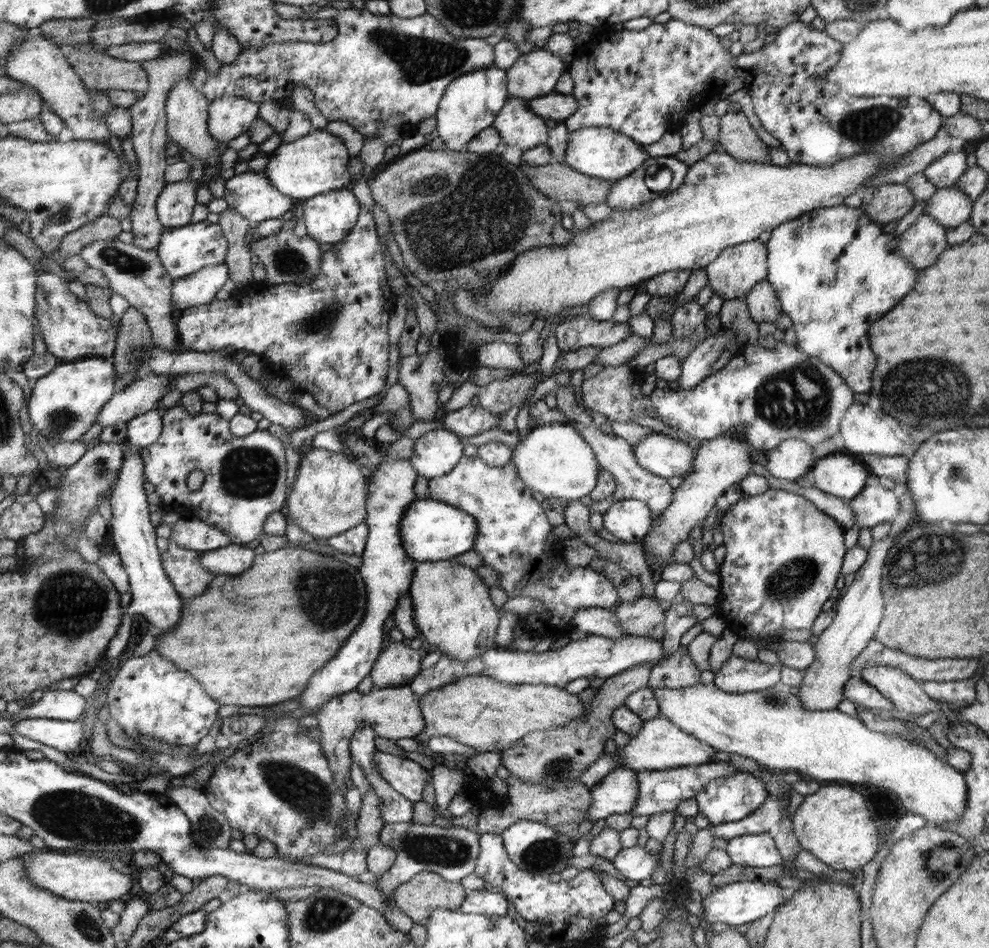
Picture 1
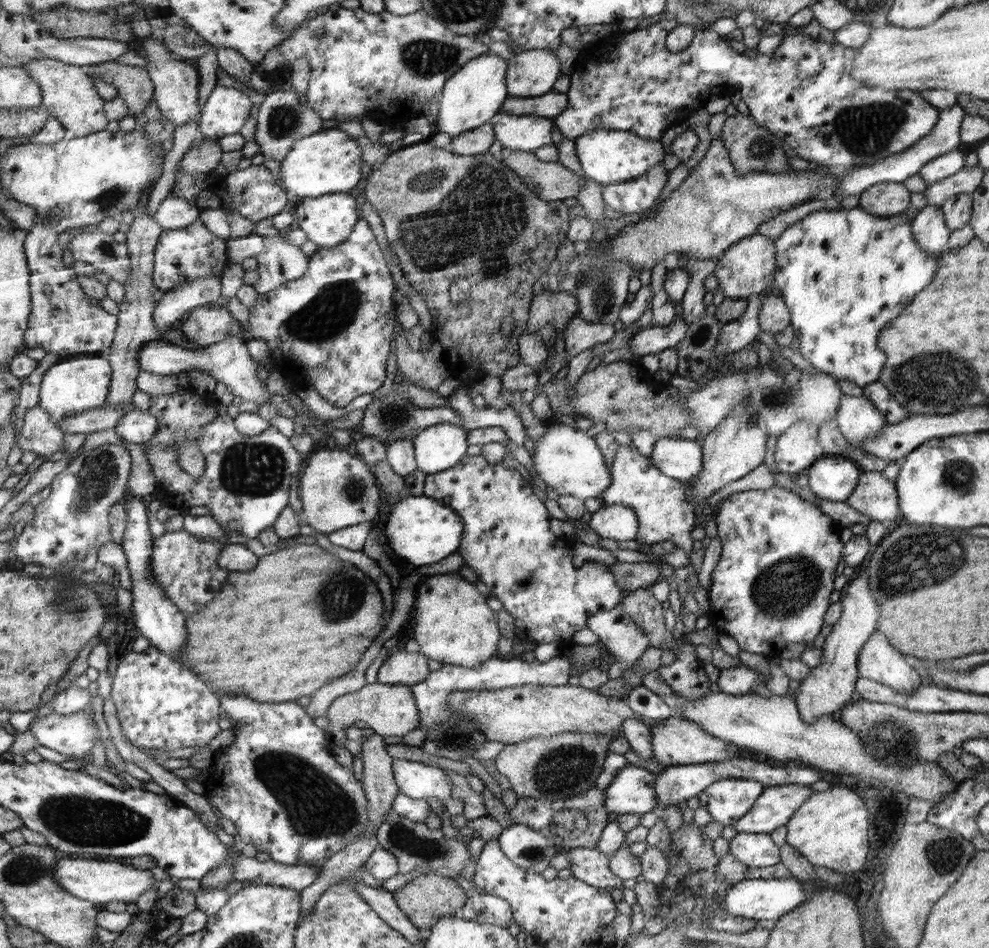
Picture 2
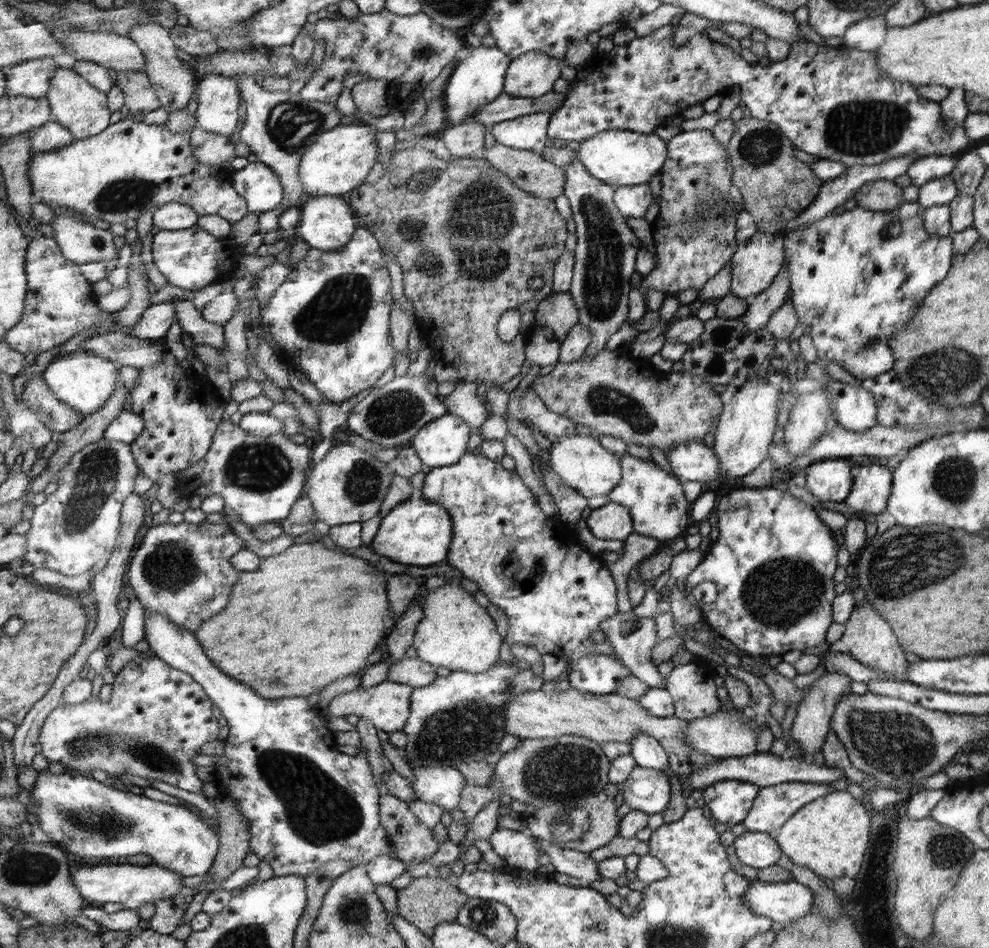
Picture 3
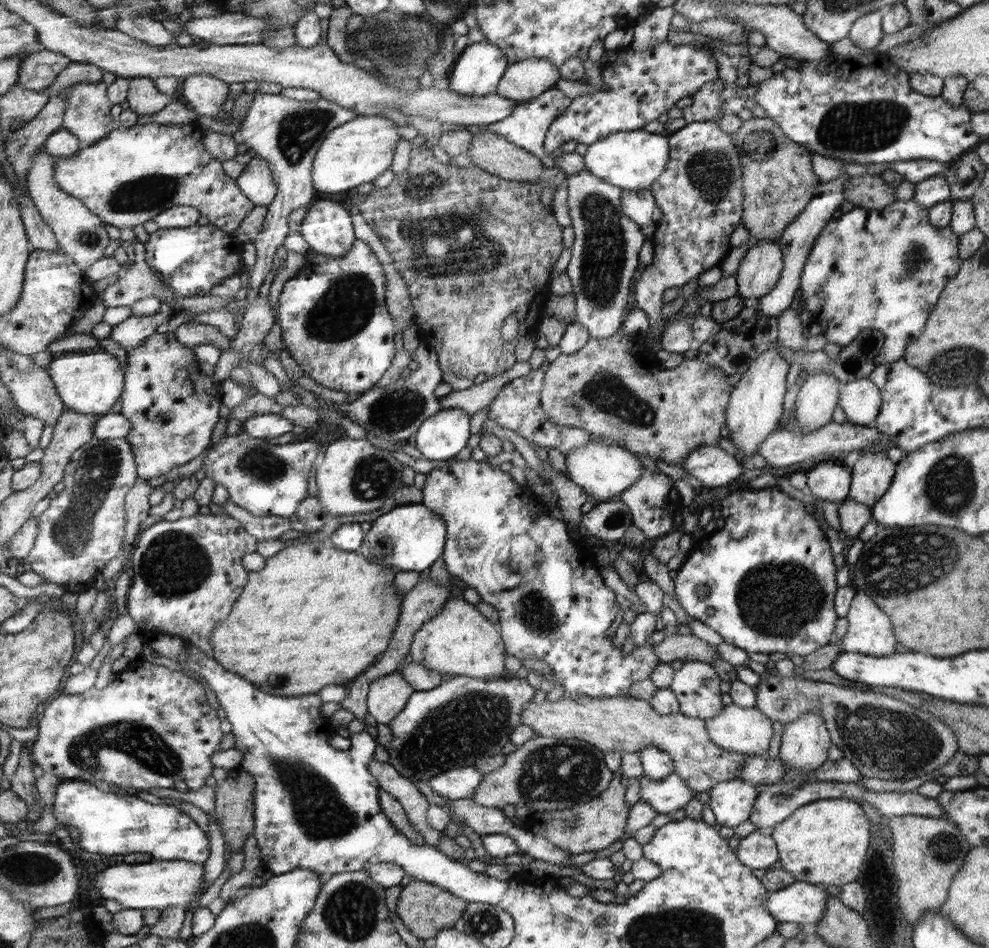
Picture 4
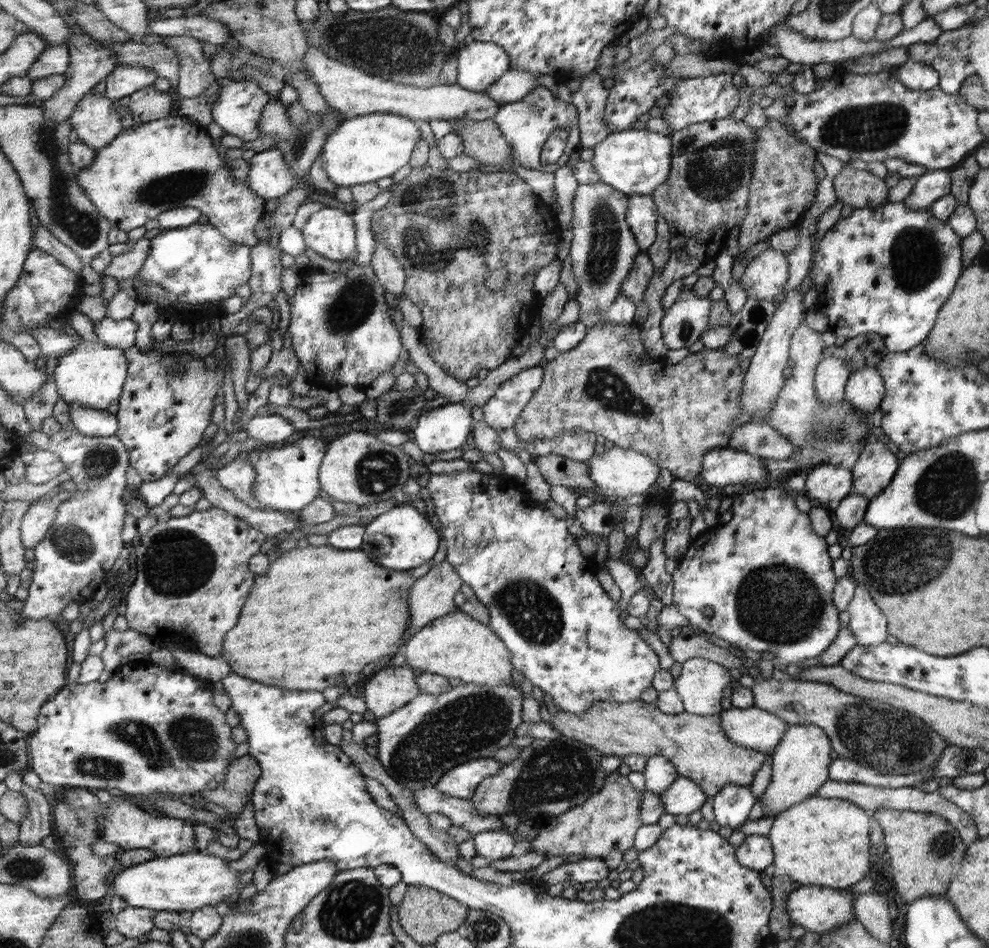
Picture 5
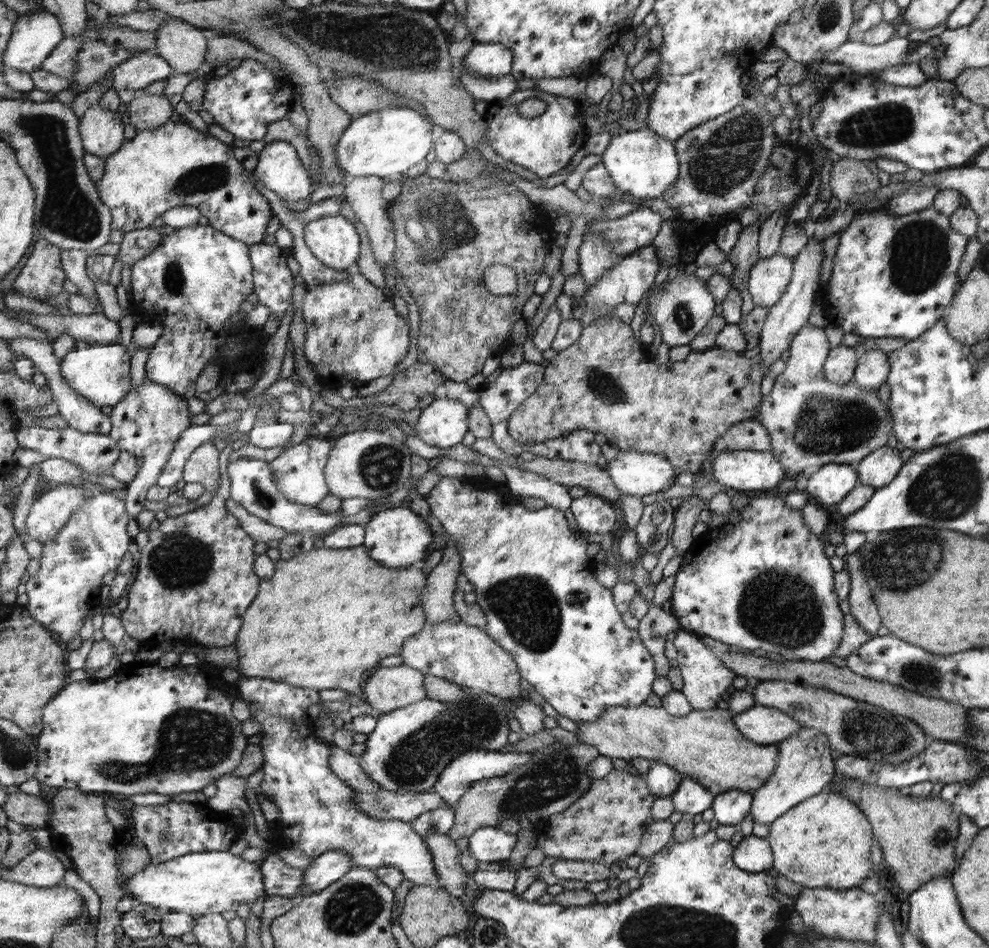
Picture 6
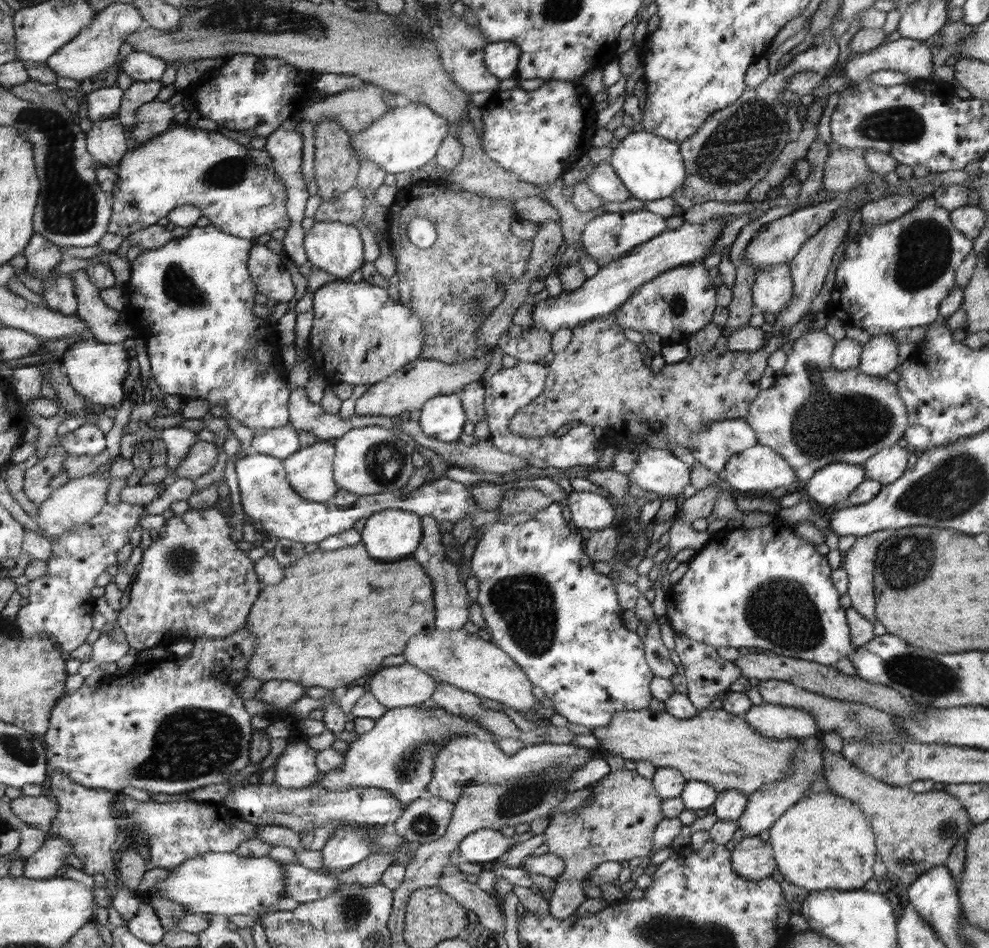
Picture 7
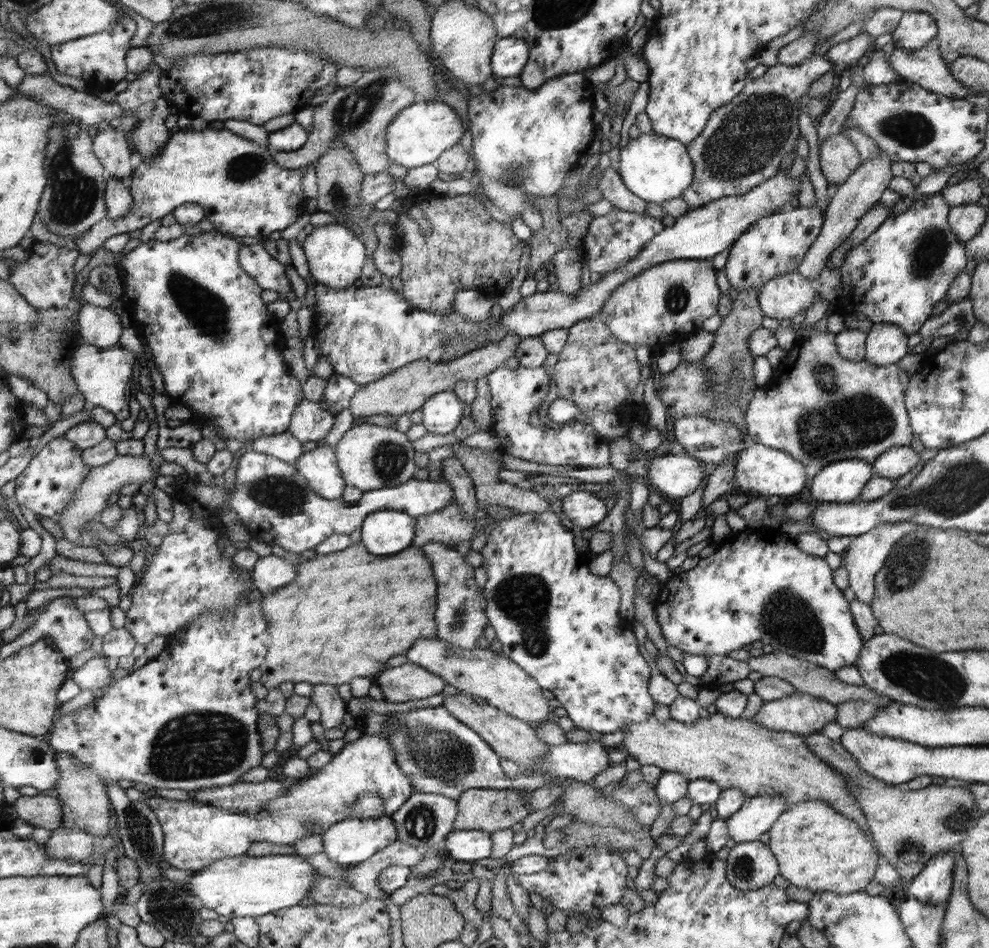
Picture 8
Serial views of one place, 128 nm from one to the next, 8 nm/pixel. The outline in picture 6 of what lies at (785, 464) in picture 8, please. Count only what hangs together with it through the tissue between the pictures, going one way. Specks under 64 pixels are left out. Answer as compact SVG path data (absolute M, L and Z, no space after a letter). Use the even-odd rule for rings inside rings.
M728 451L714 457L709 472L732 493L774 488L784 470L772 451Z

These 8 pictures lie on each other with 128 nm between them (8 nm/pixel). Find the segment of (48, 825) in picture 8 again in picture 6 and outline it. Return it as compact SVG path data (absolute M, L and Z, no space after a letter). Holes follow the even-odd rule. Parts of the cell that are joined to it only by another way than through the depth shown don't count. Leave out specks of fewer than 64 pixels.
M20 791L10 794L4 806L10 820L34 828L47 827L50 818L48 809L50 808L40 796Z

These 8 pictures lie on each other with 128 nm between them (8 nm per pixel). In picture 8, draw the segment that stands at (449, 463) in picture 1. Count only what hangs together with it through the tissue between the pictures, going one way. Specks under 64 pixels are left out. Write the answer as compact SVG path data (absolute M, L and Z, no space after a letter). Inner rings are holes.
M453 390L431 396L420 407L422 424L428 432L446 436L458 426L464 414L464 403Z

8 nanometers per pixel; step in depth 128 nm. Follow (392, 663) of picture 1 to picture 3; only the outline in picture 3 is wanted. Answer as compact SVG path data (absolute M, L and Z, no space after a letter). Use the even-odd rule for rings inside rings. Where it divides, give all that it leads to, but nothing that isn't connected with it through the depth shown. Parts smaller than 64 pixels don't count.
M404 656L388 668L387 681L416 688L430 687L436 680L434 666L420 658Z

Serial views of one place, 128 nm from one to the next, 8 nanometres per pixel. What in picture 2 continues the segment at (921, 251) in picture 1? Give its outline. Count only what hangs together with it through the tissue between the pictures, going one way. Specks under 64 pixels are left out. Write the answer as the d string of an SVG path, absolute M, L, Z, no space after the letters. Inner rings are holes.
M927 205L913 218L912 232L916 242L926 252L938 256L947 249L951 231L940 207Z

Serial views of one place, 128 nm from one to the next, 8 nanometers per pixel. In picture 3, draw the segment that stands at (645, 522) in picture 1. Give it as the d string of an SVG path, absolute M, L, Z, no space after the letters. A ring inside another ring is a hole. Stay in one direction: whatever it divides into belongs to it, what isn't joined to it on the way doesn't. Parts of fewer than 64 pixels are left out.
M610 501L597 509L592 509L586 523L596 538L606 540L626 540L633 534L633 516L626 508Z

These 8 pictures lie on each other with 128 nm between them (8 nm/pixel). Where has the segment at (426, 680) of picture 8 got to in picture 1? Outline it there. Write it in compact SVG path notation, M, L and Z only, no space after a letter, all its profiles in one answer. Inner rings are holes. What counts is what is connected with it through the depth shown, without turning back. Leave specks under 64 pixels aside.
M408 686L399 688L373 688L369 694L361 694L358 690L339 695L324 704L314 716L318 720L321 733L322 748L329 758L331 769L336 776L336 782L346 793L346 776L350 772L352 757L349 753L350 740L360 728L360 723L370 724L376 737L396 741L399 738L414 738L424 732L425 718L420 708L416 694Z

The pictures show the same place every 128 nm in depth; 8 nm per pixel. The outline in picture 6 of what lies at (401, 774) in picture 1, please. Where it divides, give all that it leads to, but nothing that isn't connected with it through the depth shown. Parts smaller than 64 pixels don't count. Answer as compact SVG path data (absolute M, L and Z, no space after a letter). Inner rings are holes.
M470 750L464 752L442 772L440 780L434 787L434 791L446 802L448 806L454 806L458 804L462 796L469 791L475 783L479 783L485 779L493 779L497 776L504 776L510 774L510 772L517 770L522 764L530 762L533 752L506 752L505 750Z

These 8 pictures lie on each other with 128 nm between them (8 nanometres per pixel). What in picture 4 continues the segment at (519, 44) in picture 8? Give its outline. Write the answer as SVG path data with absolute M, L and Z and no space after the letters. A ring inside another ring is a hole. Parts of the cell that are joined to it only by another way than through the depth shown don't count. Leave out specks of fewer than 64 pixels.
M486 40L468 44L451 66L448 87L462 96L493 95L509 63L498 45Z

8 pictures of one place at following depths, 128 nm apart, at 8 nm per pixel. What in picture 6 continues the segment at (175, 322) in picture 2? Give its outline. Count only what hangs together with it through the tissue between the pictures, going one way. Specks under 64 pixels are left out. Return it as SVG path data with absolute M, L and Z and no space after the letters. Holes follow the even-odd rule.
M103 313L75 314L70 316L46 316L34 314L28 319L16 318L20 322L44 329L52 340L68 333L76 341L96 344L116 344L121 336L118 322L107 318Z

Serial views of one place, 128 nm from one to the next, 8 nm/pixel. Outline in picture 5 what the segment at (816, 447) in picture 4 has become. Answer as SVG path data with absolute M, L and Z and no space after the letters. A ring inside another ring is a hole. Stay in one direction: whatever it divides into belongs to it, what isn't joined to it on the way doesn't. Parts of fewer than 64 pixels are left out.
M746 422L736 426L728 448L772 460L788 460L797 450L789 442L789 437L782 435L767 422L764 424Z

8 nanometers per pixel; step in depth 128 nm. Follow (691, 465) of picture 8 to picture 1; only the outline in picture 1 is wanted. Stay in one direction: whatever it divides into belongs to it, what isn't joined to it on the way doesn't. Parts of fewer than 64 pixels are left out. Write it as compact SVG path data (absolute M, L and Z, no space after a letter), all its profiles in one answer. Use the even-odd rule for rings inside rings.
M567 423L536 425L532 431L514 446L511 462L517 465L521 480L531 491L540 492L546 498L562 498L565 502L580 500L596 488L600 462L589 442Z

